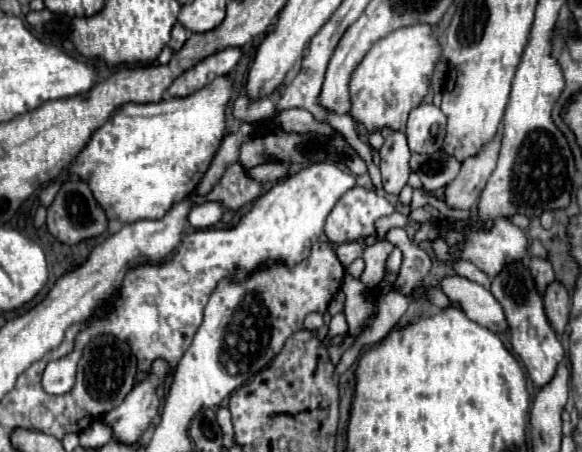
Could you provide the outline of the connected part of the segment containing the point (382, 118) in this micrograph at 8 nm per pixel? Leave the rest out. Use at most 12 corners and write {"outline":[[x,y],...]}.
{"outline":[[430,24],[376,42],[350,82],[352,118],[404,130],[442,44]]}

